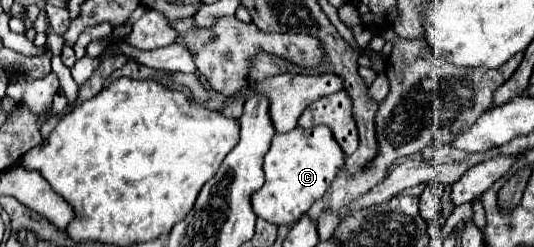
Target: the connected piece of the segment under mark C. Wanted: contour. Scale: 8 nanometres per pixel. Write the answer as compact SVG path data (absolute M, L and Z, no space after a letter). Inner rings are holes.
M319 125L317 129L293 129L283 135L275 135L271 149L265 155L263 171L265 183L251 195L251 207L257 217L273 225L289 225L299 221L309 207L325 195L337 177L339 165L345 163L345 155L337 141L333 141L329 129Z

